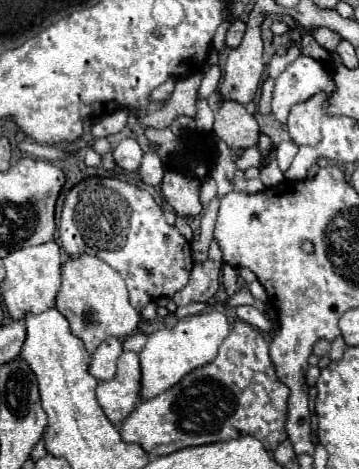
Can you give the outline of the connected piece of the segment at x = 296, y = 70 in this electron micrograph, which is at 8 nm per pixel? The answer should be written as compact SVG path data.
M300 54L278 78L272 98L272 114L280 124L286 124L294 104L310 100L314 94L332 94L336 90L332 70L324 62Z

